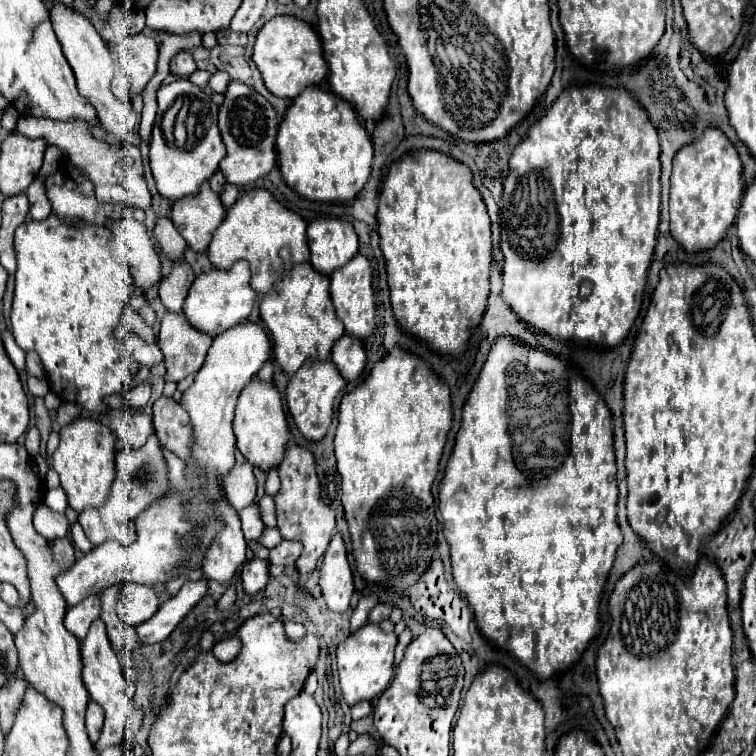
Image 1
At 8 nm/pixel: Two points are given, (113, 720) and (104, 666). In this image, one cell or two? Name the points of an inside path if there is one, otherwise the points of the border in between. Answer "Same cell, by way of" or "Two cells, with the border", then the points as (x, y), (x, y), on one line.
Same cell, by way of (121, 708), (111, 693)

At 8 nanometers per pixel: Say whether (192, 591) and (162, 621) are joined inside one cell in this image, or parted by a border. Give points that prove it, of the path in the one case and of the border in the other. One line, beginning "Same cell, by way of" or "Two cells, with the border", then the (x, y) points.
Same cell, by way of (180, 609)

